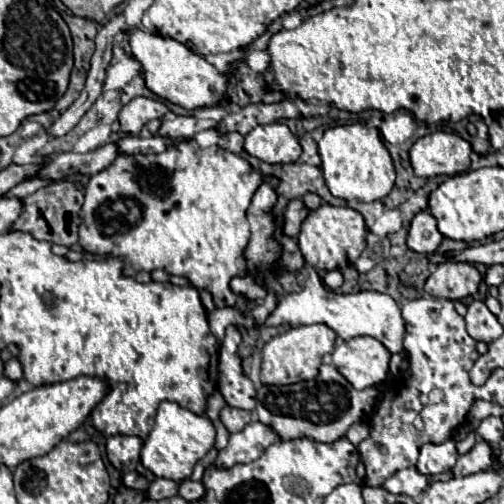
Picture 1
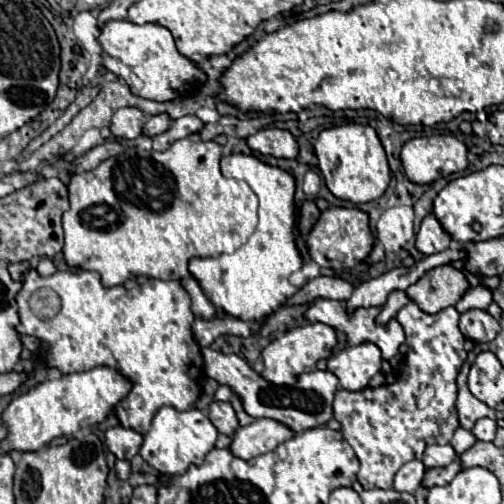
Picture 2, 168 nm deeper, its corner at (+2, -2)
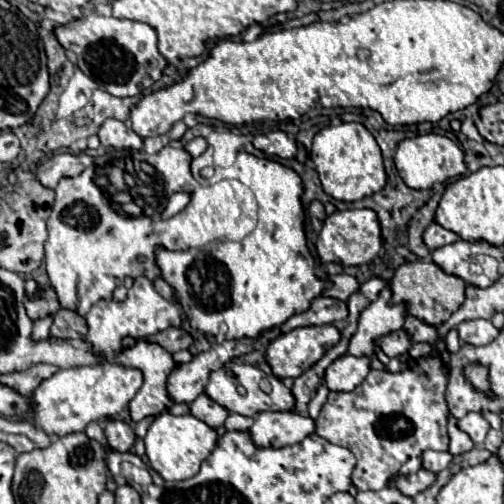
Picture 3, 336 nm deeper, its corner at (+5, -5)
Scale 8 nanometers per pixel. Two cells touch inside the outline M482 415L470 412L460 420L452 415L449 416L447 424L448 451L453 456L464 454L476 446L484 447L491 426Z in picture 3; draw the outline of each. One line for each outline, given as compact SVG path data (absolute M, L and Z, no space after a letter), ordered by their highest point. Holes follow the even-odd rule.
M470 412L464 415L464 418L457 420L458 428L470 436L474 445L480 447L484 447L486 436L491 429L490 424L482 415L477 412Z
M452 415L448 418L447 431L449 437L448 451L453 456L464 454L476 447L470 436L458 428L457 418Z

